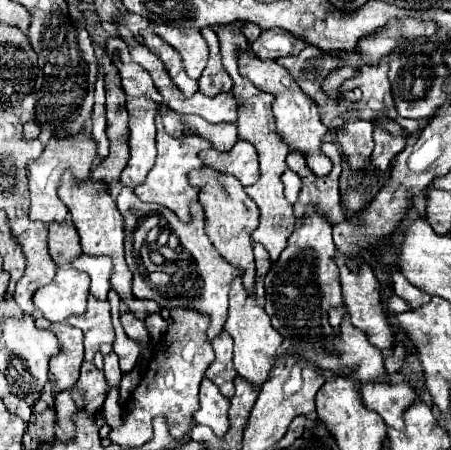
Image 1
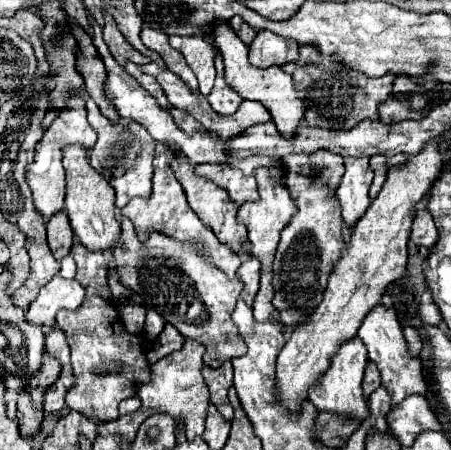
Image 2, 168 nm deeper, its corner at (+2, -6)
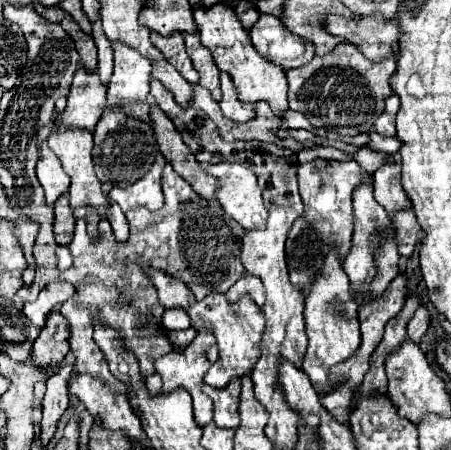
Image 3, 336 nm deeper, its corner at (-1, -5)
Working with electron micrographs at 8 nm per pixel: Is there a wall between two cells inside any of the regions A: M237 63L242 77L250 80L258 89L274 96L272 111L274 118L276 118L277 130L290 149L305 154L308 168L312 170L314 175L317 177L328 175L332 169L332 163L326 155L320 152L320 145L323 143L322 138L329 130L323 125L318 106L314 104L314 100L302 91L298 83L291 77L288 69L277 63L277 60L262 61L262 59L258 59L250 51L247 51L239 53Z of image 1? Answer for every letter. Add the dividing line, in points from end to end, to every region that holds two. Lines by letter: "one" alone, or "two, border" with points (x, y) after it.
A: one

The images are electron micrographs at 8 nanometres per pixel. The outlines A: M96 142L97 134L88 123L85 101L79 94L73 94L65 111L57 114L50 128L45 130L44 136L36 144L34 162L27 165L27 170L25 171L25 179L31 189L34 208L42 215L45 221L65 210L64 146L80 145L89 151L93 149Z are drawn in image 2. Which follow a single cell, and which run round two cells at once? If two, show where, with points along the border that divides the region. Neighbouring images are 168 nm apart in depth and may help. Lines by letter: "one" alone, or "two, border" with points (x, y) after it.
A: one

